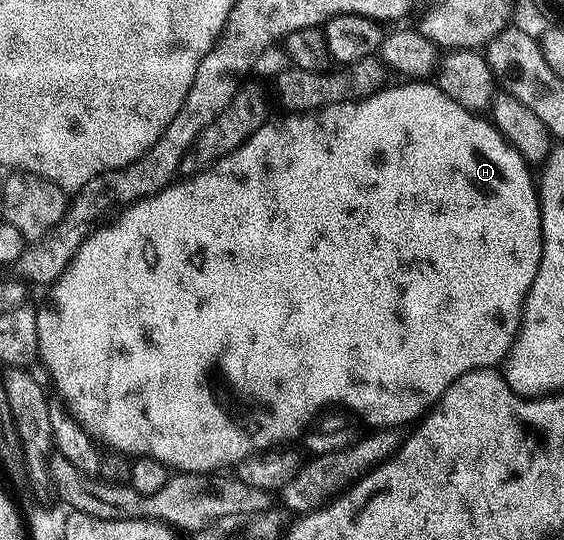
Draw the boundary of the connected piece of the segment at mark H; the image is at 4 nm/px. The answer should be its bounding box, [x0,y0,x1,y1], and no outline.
[36,79,542,473]

